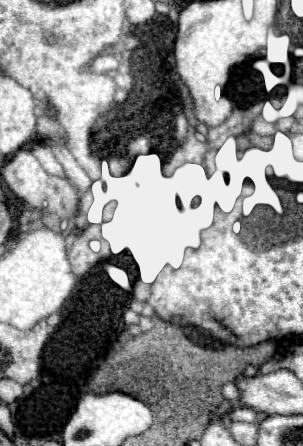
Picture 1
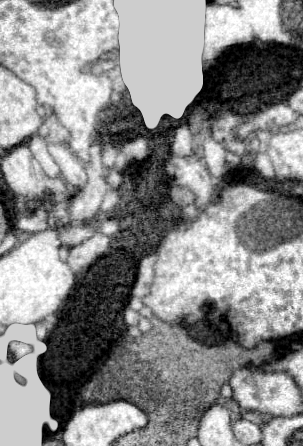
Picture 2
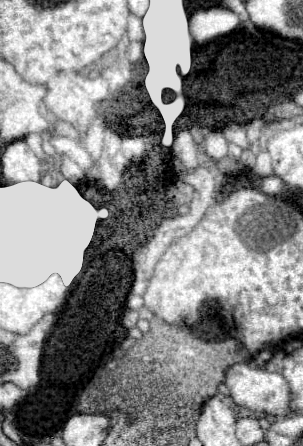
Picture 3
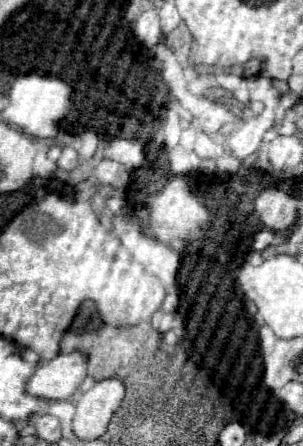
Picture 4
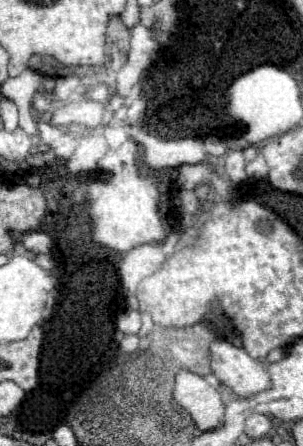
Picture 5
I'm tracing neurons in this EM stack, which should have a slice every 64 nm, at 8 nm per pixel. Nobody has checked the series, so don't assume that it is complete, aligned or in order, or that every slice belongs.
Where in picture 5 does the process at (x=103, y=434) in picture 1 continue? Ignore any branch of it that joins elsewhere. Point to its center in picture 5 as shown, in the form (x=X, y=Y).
(x=64, y=436)

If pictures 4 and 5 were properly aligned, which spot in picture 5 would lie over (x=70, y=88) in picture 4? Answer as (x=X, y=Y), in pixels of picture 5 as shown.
(x=232, y=88)

